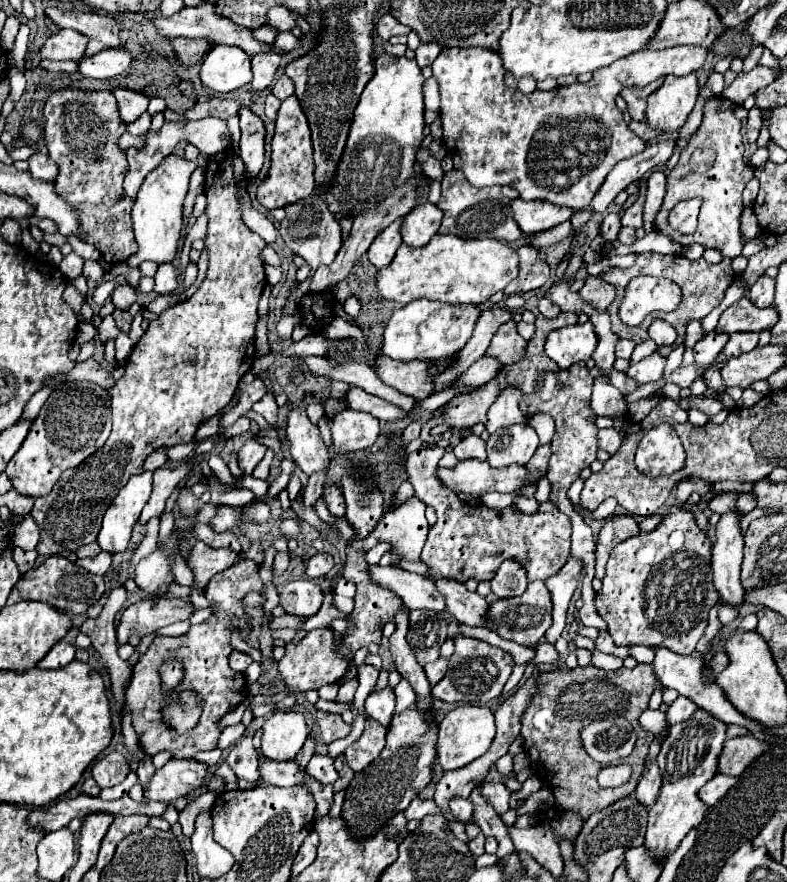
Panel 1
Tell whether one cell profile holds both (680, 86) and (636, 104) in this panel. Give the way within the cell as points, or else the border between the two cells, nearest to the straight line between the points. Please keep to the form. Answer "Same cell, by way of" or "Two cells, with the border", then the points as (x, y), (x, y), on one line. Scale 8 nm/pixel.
Two cells, with the border (646, 122), (647, 99), (649, 98), (649, 95), (651, 95), (651, 93), (654, 93), (659, 87), (661, 87), (664, 81), (664, 77)

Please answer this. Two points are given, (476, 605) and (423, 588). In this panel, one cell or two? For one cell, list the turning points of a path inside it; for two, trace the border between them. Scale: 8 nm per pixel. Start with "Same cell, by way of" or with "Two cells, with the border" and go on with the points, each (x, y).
Two cells, with the border (424, 576), (428, 577), (429, 579), (432, 579), (435, 582), (437, 589), (440, 589), (442, 596), (445, 596), (447, 612)

